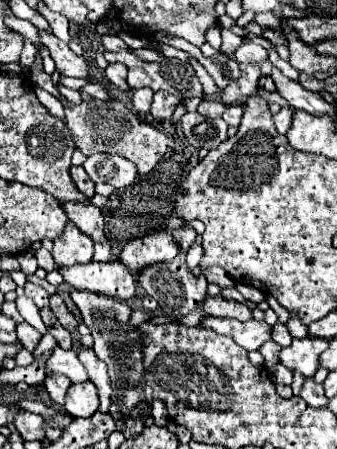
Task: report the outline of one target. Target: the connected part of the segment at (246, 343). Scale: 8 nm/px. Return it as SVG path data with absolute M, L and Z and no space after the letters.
M210 315L202 319L202 329L210 329L218 335L230 335L234 343L238 343L246 351L258 351L260 345L270 339L272 331L272 327L264 321L250 319L248 323L242 323L238 319L216 319Z

